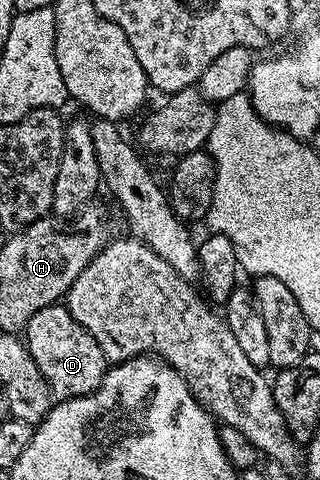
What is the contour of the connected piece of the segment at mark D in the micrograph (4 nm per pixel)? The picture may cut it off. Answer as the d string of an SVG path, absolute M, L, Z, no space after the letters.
M63 305L46 307L41 309L41 313L33 313L33 317L29 317L25 342L33 361L37 361L37 369L41 369L41 377L45 377L52 396L59 401L81 397L96 391L101 385L109 366L101 345L97 345L97 341L93 341L90 333L68 313L66 306Z

